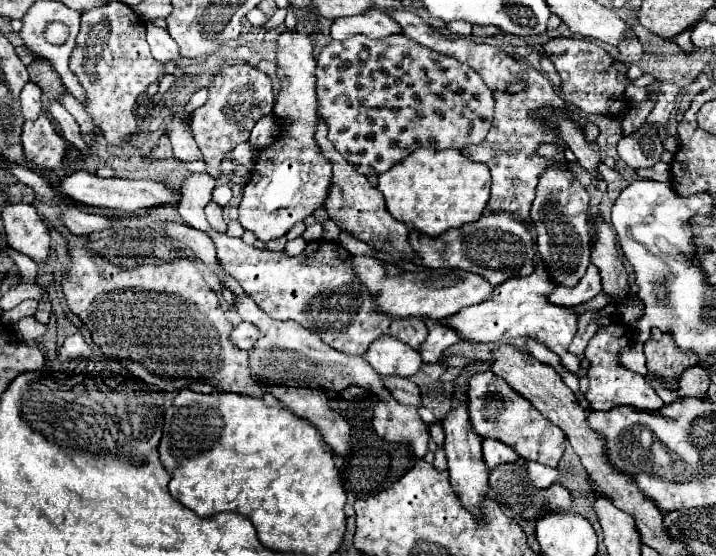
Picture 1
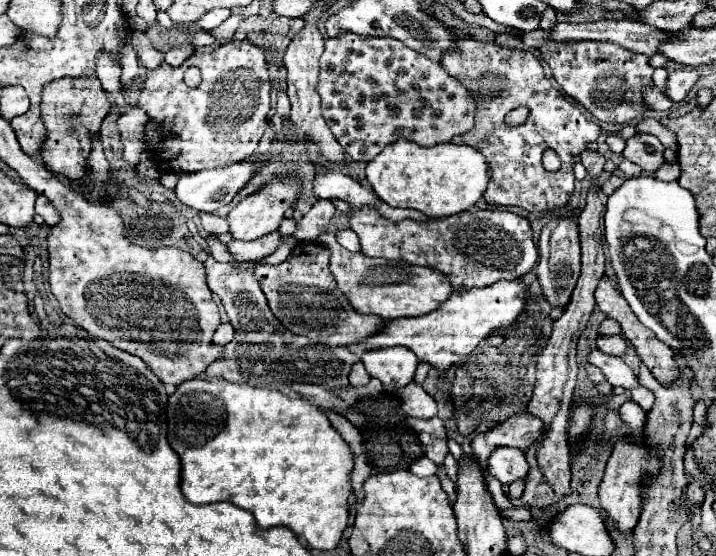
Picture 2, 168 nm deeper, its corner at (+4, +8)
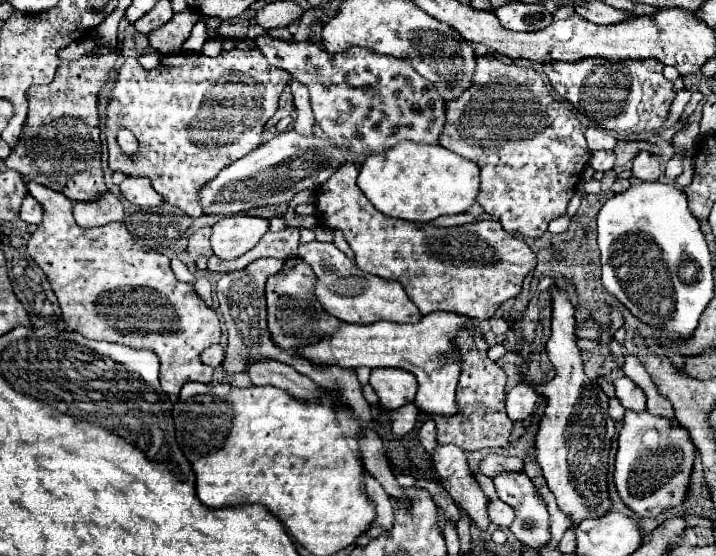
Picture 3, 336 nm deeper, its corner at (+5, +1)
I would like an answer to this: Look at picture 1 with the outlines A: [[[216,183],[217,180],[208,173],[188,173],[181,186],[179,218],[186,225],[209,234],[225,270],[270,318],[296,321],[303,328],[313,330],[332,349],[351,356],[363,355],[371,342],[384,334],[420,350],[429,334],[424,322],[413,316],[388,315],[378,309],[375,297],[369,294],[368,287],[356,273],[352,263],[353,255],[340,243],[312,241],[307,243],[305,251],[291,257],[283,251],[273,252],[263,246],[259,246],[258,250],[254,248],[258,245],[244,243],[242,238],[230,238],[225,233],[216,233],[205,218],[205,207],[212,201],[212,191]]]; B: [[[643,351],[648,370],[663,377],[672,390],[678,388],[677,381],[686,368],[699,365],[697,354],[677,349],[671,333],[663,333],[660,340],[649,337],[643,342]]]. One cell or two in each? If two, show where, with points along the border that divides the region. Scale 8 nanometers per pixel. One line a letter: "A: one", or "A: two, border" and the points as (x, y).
A: one
B: one

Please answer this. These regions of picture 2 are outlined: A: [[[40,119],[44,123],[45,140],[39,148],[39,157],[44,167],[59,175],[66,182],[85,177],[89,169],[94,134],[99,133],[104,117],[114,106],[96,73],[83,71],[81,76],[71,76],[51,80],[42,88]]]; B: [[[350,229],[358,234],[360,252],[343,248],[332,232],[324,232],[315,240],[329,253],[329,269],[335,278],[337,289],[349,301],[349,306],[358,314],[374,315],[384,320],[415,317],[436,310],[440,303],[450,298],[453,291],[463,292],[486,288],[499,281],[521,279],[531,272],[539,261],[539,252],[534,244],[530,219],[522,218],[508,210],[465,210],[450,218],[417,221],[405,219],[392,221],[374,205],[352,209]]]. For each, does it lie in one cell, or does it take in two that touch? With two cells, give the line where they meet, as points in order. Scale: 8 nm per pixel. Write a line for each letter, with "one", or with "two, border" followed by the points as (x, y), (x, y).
A: one
B: two, border (360, 252), (369, 257), (385, 257), (436, 269), (447, 278), (453, 290)

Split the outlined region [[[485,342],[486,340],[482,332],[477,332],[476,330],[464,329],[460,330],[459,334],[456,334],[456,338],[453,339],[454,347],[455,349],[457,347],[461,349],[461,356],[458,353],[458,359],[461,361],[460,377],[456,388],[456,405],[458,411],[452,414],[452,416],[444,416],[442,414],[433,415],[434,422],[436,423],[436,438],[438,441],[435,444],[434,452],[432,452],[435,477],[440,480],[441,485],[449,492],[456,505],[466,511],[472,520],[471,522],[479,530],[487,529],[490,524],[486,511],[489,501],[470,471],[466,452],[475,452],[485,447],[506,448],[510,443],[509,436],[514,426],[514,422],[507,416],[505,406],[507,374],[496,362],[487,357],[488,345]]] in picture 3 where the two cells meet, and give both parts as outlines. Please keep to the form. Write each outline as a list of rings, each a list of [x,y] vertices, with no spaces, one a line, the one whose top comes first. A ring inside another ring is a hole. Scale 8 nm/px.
[[[460,330],[459,334],[456,334],[456,338],[453,339],[454,347],[461,349],[461,356],[458,353],[458,359],[461,361],[460,377],[456,388],[456,405],[458,411],[452,416],[444,416],[442,414],[433,415],[434,422],[436,423],[436,438],[439,443],[452,444],[463,451],[475,452],[485,447],[491,448],[506,448],[509,441],[509,436],[512,433],[512,427],[514,426],[511,419],[507,416],[507,410],[505,406],[506,400],[506,383],[507,374],[503,369],[487,357],[488,345],[482,332],[476,330]]]
[[[437,443],[432,452],[436,479],[449,492],[452,500],[470,516],[471,522],[480,530],[488,528],[486,511],[488,498],[480,489],[470,471],[466,451],[452,444]]]

